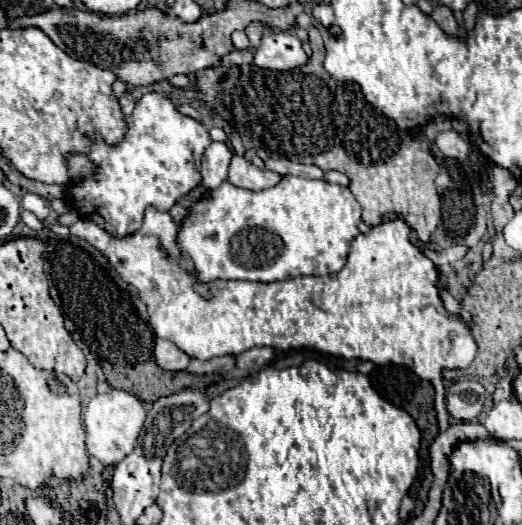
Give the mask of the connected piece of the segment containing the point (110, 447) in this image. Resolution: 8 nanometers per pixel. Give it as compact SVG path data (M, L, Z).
M110 390L108 394L94 396L84 412L88 454L98 458L102 466L116 466L122 458L126 458L134 450L144 420L146 420L146 406L136 396L124 390Z

